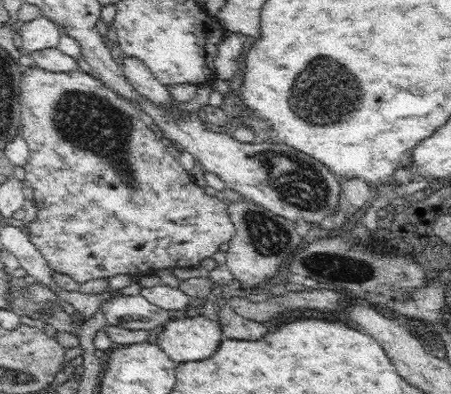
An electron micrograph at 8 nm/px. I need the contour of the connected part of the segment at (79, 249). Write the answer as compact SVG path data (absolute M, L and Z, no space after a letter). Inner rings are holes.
M36 66L21 69L18 77L21 110L20 135L28 144L30 152L24 166L25 179L30 181L30 185L34 189L34 202L39 211L46 211L48 215L56 215L56 217L58 217L58 213L64 213L64 217L68 215L68 219L72 221L70 231L66 235L48 235L44 231L44 227L40 227L40 229L29 228L29 240L39 249L54 272L70 275L74 281L82 284L91 279L110 278L116 275L130 275L137 278L138 271L150 271L148 267L152 267L152 271L175 266L194 268L199 265L202 259L212 258L212 255L219 251L218 247L222 243L228 243L234 237L235 227L230 220L226 205L220 203L216 196L208 197L191 175L182 168L179 160L170 155L167 147L161 141L161 135L153 128L149 120L142 120L140 110L137 111L132 107L128 100L120 99L118 93L107 88L96 76L81 70L69 73L51 73ZM66 205L72 209L72 215L70 215L70 211L66 213L66 209L64 209Z

